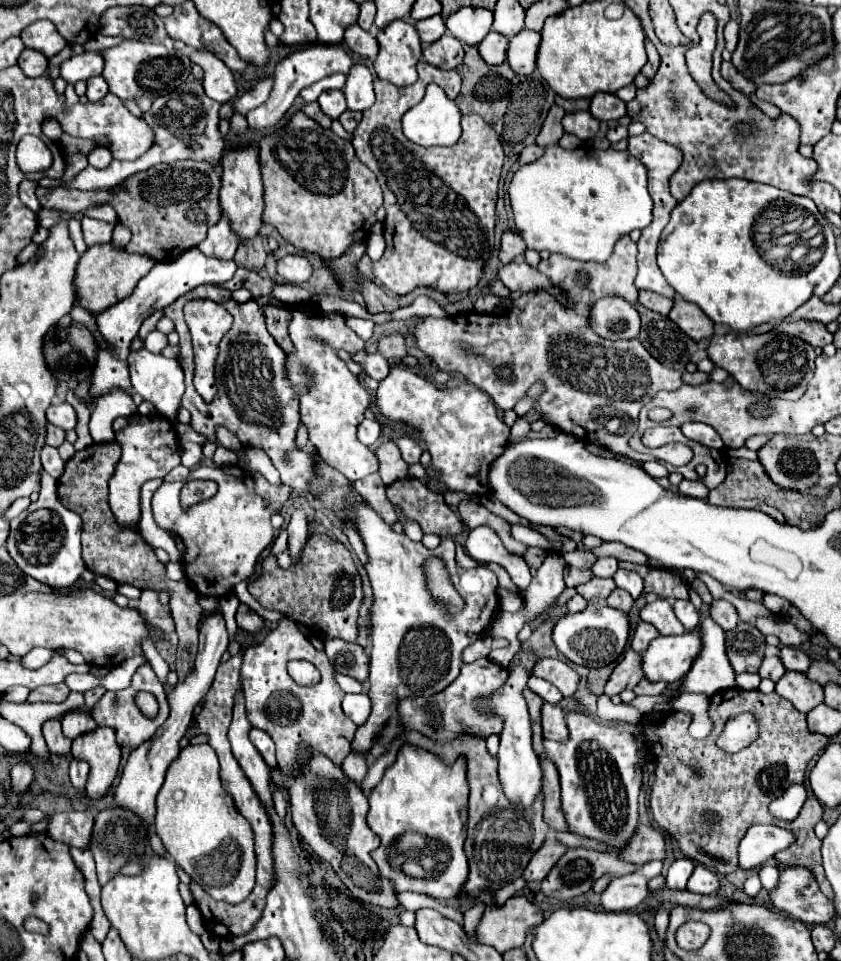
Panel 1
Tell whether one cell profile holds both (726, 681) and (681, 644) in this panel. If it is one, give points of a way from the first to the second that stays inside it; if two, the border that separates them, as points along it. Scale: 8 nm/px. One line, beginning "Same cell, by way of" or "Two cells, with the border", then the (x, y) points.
Two cells, with the border (682, 681), (688, 674), (694, 659), (696, 659), (701, 651), (700, 632), (697, 630)

